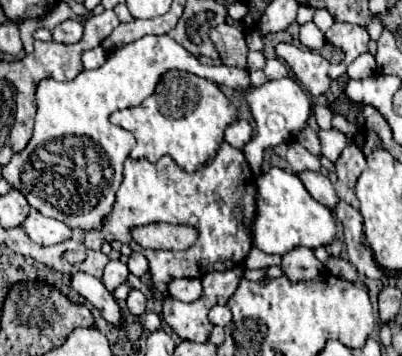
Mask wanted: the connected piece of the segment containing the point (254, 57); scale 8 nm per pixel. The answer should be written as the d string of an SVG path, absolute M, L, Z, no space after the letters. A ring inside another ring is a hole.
M249 52L247 70L253 72L253 70L263 70L263 68L265 68L265 56L263 56L263 52Z

